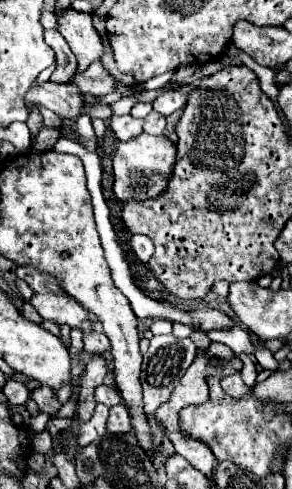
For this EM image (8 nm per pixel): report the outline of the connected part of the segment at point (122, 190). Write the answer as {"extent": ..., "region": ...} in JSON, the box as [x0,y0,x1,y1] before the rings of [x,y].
{"extent":[114,133,176,201],"region":[[[142,133],[128,143],[120,143],[114,153],[114,193],[120,201],[128,199],[152,199],[158,197],[164,187],[166,179],[172,173],[172,163],[176,161],[176,147],[164,135],[148,135]]]}

